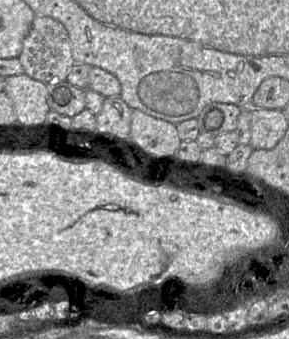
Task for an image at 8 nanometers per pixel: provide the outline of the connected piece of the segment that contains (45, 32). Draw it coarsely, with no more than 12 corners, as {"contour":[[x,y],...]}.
{"contour":[[35,16],[18,59],[44,84],[65,81],[74,65],[67,30]]}

